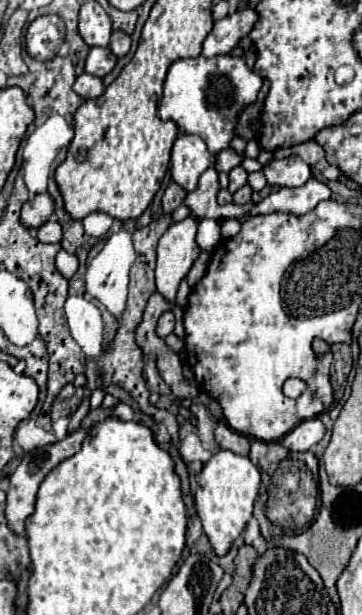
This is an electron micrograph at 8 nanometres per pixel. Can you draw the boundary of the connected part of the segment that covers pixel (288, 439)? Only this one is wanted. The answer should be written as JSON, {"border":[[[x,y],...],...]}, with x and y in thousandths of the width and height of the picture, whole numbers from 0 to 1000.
{"border":[[[881,680],[837,683],[826,693],[815,693],[793,709],[782,709],[776,722],[798,735],[848,735],[859,725],[870,725],[898,706],[898,693]]]}

